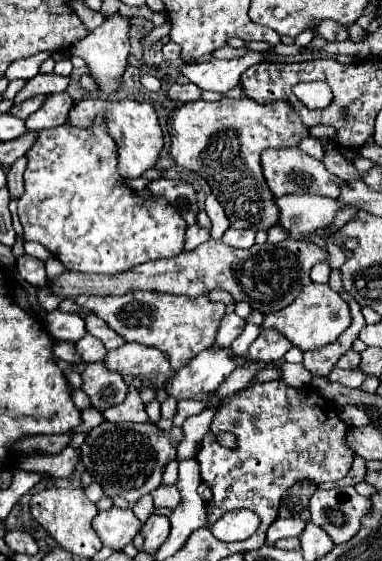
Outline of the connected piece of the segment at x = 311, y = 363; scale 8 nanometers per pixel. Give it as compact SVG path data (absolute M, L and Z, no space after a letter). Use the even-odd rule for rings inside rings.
M341 291L341 297L343 297L343 299L349 303L349 307L351 307L351 325L349 325L349 327L337 337L337 341L333 341L331 345L325 345L325 347L321 347L321 349L315 349L315 351L307 351L307 353L305 353L305 361L303 361L305 369L311 371L313 375L319 375L319 377L327 375L327 373L335 367L335 363L339 361L339 357L345 355L345 353L351 349L351 345L353 345L353 341L357 339L359 331L365 327L365 319L363 319L363 315L361 315L359 303L357 303L355 299L351 299L345 291Z

